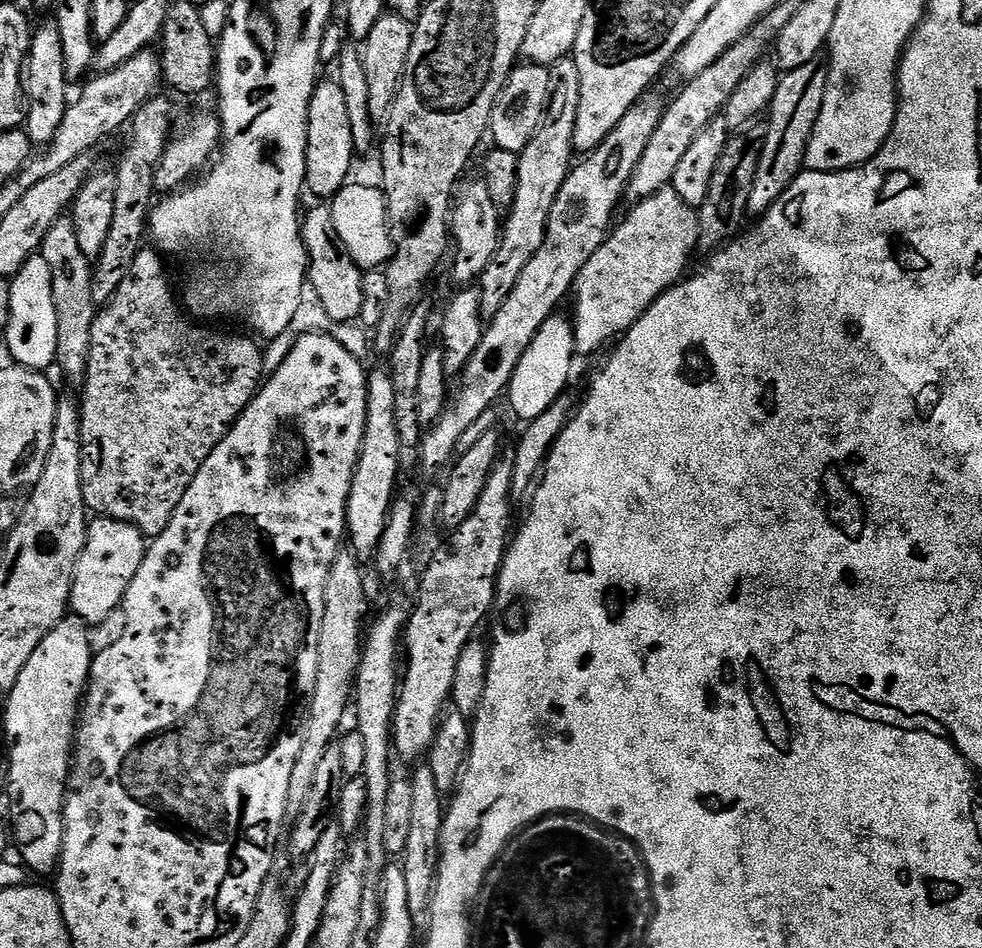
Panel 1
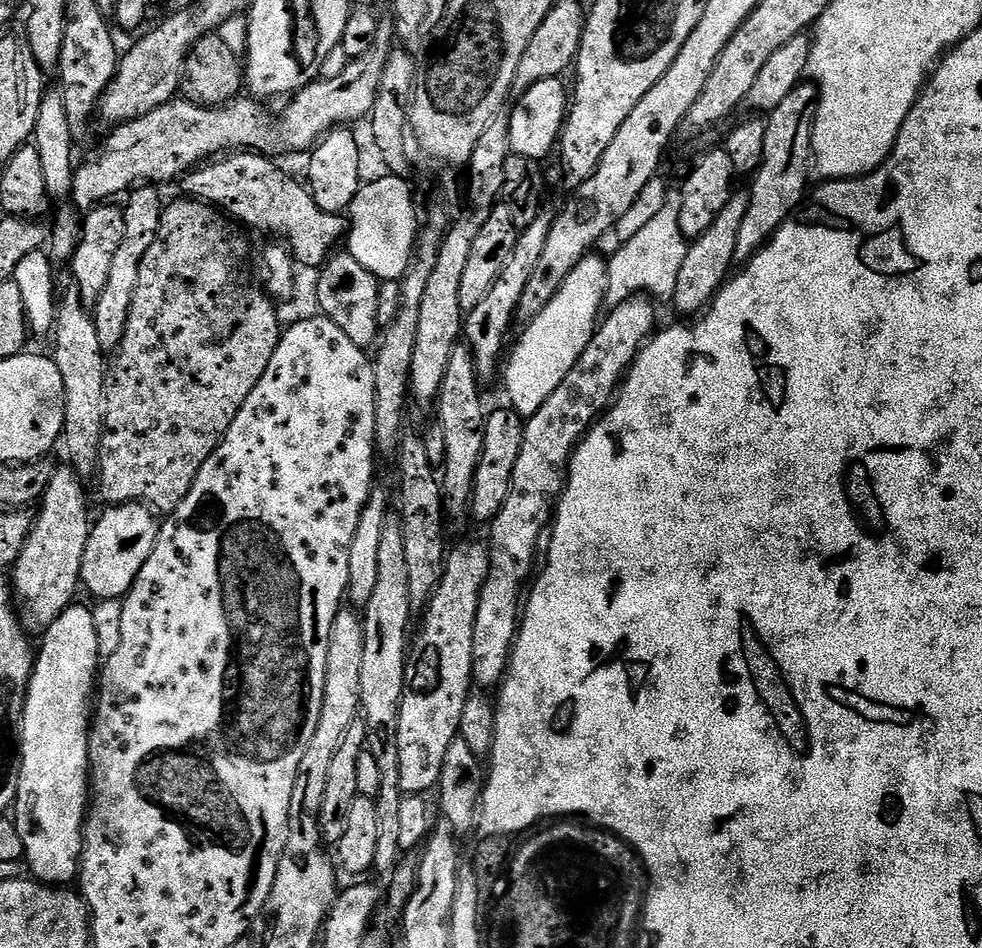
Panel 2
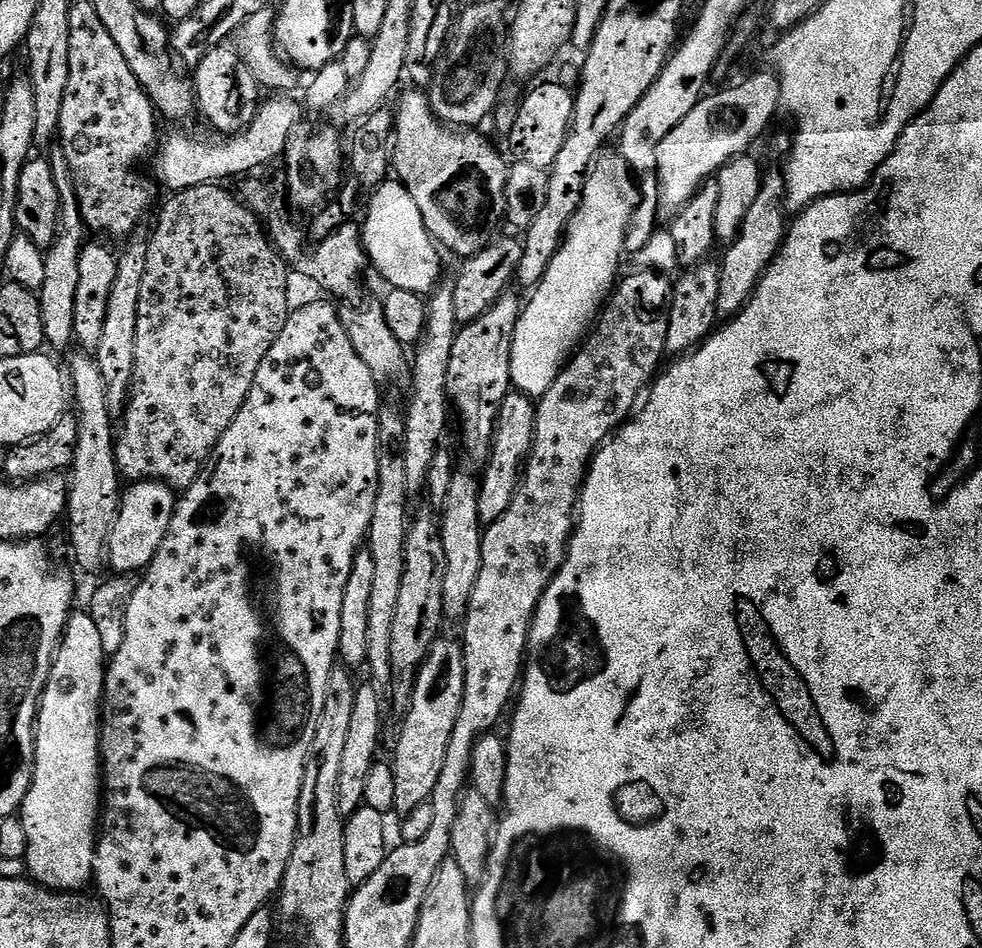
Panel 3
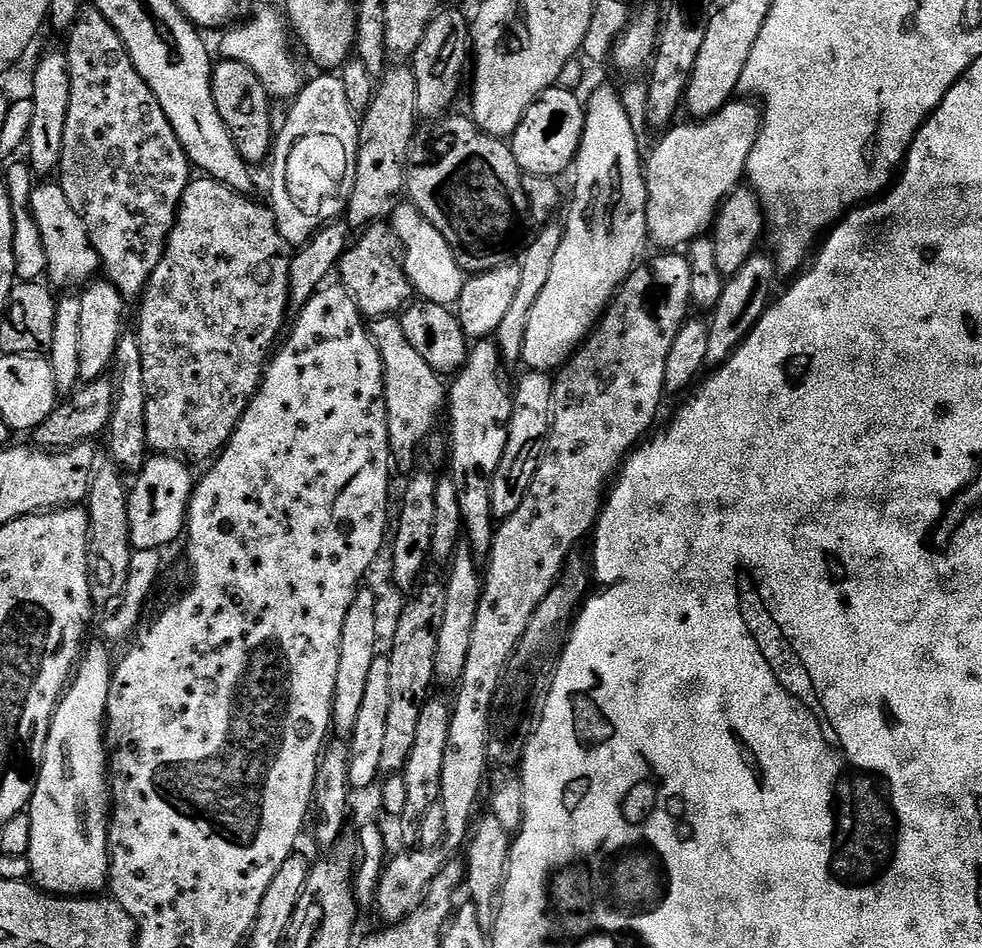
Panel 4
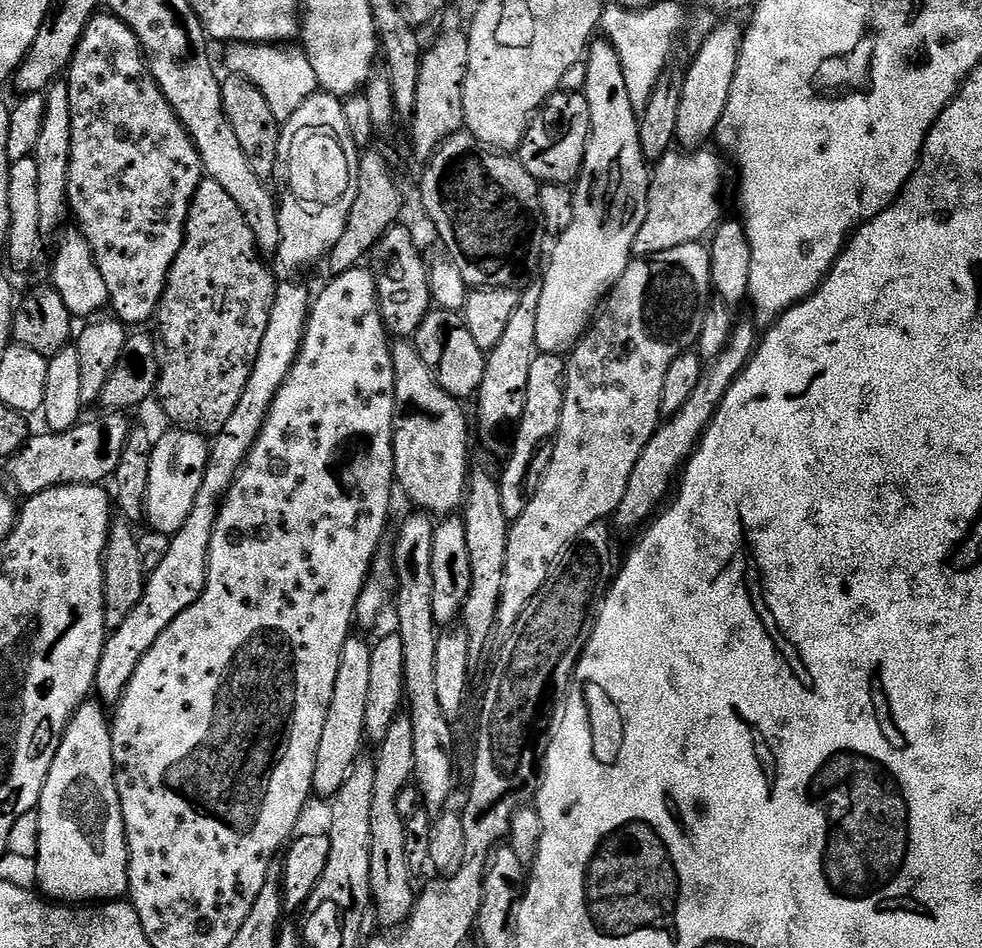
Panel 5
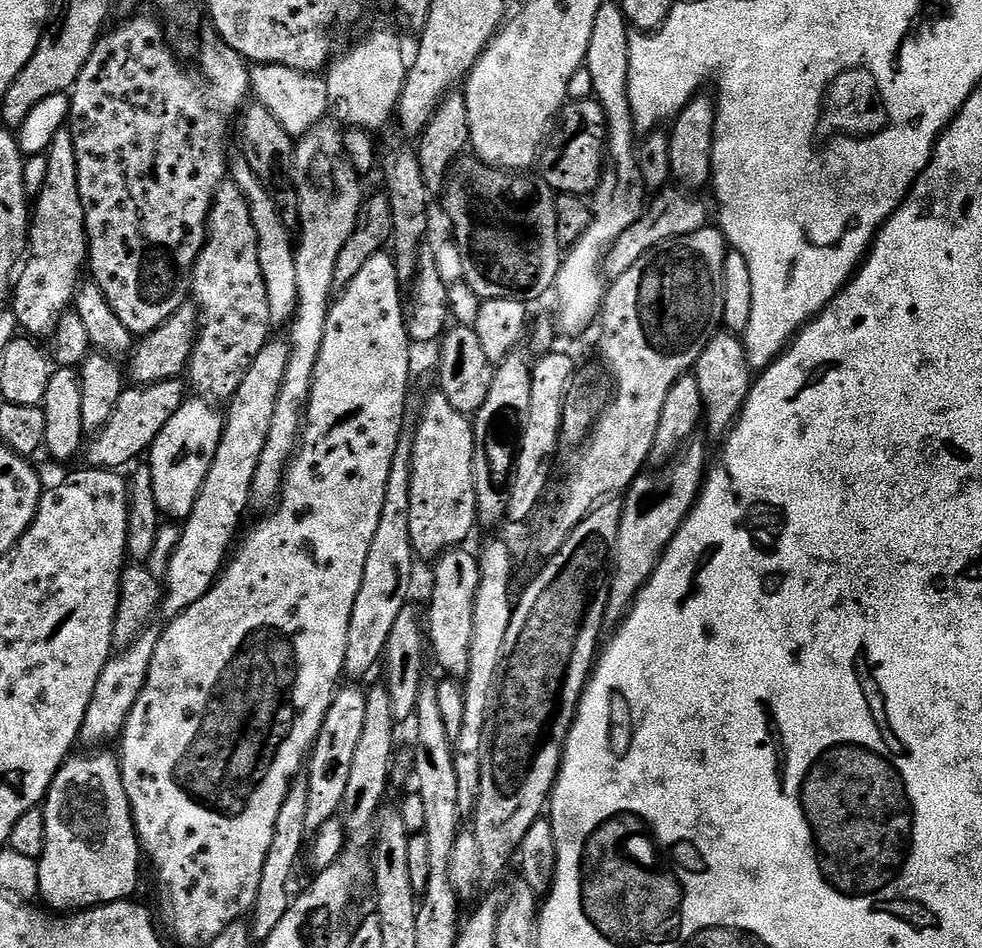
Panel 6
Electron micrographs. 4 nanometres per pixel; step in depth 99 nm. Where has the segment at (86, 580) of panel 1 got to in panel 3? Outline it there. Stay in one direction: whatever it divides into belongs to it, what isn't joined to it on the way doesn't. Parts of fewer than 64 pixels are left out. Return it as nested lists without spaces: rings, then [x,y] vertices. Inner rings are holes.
[[[137,480],[123,489],[120,513],[108,539],[106,560],[113,573],[136,574],[147,569],[170,530],[177,503],[177,493],[159,480]]]

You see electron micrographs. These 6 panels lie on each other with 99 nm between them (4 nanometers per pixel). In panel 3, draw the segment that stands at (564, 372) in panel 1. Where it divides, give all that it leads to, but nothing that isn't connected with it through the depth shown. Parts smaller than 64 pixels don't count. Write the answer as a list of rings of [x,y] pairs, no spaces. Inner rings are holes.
[[[605,151],[592,165],[582,202],[564,233],[564,243],[550,262],[544,280],[531,289],[532,297],[523,305],[516,324],[510,362],[515,391],[533,398],[544,396],[611,297],[620,256],[625,255],[627,227],[641,197],[641,189],[632,179],[634,173],[619,151]]]

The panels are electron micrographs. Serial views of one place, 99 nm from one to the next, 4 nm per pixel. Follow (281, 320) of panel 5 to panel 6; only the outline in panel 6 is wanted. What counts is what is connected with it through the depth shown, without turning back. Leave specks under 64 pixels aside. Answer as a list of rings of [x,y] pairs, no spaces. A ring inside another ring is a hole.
[[[269,339],[268,344],[262,346],[258,358],[254,358],[250,370],[246,370],[242,386],[238,386],[227,405],[229,408],[228,412],[226,408],[224,416],[218,454],[214,454],[214,462],[210,462],[210,474],[206,474],[206,482],[202,482],[194,510],[190,510],[187,520],[183,521],[180,541],[166,569],[168,584],[166,580],[162,592],[162,616],[164,612],[165,621],[180,616],[212,589],[237,543],[248,503],[253,503],[254,470],[258,470],[266,437],[270,435],[278,390],[282,390],[282,378],[286,378],[286,366],[290,362],[289,341],[276,339]],[[159,627],[145,628],[144,633],[130,647],[117,651],[102,674],[98,674],[98,686],[94,686],[94,695],[90,697],[90,706],[86,706],[86,718],[80,731],[79,743],[88,747],[85,749],[96,750],[99,744],[119,741],[126,726],[126,718],[130,718],[130,710],[134,710],[134,702],[138,702],[138,694],[142,694],[144,689],[160,633]]]

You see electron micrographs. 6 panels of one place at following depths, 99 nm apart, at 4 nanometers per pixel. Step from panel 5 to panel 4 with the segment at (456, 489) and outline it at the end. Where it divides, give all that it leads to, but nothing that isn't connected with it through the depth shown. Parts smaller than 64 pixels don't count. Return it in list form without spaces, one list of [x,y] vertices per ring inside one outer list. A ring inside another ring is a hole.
[[[377,316],[371,321],[372,341],[382,358],[384,367],[384,401],[386,402],[386,418],[388,419],[388,448],[395,463],[411,469],[416,460],[416,451],[424,444],[424,439],[432,432],[432,423],[441,419],[446,408],[446,388],[440,380],[441,373],[435,372],[410,346],[406,333],[402,330],[396,316]]]

